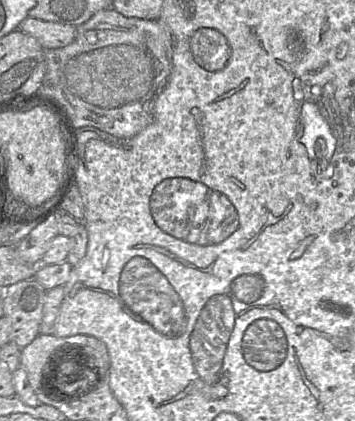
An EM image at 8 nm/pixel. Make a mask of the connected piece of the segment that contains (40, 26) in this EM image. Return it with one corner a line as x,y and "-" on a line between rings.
26,17
18,28
36,38
44,49
65,47
76,37
76,27
72,25
31,17

